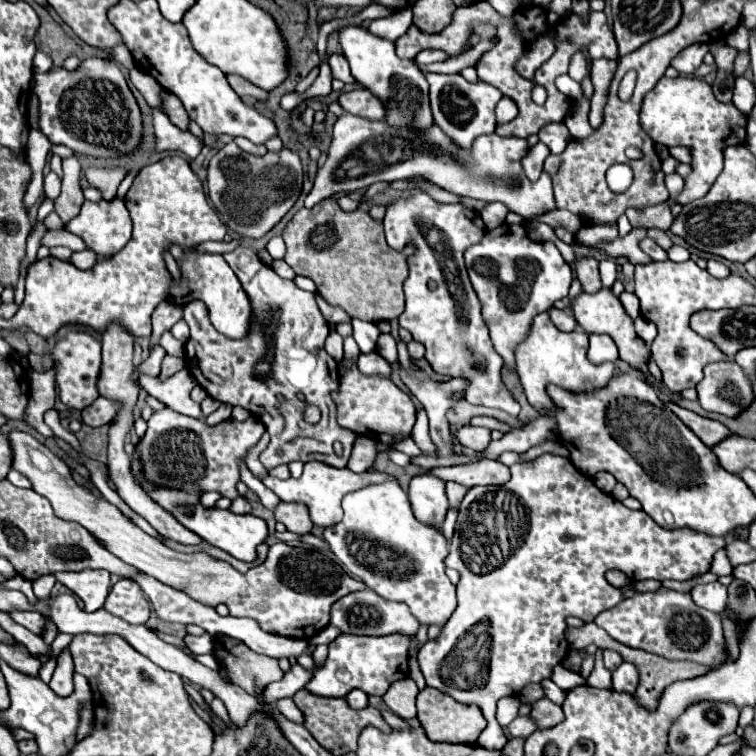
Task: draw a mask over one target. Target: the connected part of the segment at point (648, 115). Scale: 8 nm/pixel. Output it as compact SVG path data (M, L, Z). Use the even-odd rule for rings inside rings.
M680 74L677 79L663 77L657 83L657 87L645 97L643 109L641 109L641 125L645 131L649 131L651 139L665 147L683 145L691 149L691 155L693 155L691 173L685 177L683 191L675 197L679 205L704 197L719 177L723 169L725 140L732 129L740 127L740 113L741 111L732 102L719 103L711 91L711 85L693 76L683 77Z

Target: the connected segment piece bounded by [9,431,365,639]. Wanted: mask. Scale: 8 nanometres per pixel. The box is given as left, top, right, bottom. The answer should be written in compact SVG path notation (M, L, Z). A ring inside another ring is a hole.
M23 431L9 433L9 441L13 447L13 469L23 473L31 483L33 489L47 497L53 505L53 511L63 521L75 521L83 525L109 553L123 559L125 563L137 567L139 571L155 577L157 581L185 591L191 599L199 603L217 607L219 603L227 605L229 615L233 617L253 617L259 621L261 629L271 635L293 637L293 639L307 639L307 629L311 627L311 637L315 637L321 629L329 625L329 609L331 605L351 591L359 591L365 585L349 577L341 565L337 565L331 557L323 555L317 549L305 547L291 547L287 543L275 543L269 547L269 555L265 563L241 575L237 569L229 567L229 563L213 559L205 553L179 553L165 547L161 541L153 539L145 531L141 531L131 519L127 519L115 505L111 505L101 495L89 493L81 487L73 477L71 469L51 453L43 443ZM33 451L41 451L47 455L51 465L37 465L33 463Z

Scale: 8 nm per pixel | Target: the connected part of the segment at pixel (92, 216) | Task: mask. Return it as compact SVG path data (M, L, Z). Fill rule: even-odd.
M123 199L111 203L85 201L81 213L69 221L67 231L81 237L101 257L111 257L131 237L131 217Z

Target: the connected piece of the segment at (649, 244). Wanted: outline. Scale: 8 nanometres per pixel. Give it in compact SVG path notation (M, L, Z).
M649 237L641 239L641 241L639 241L639 247L641 247L651 259L655 259L655 261L665 261L665 259L667 259L667 253L665 253L653 239L649 239Z

